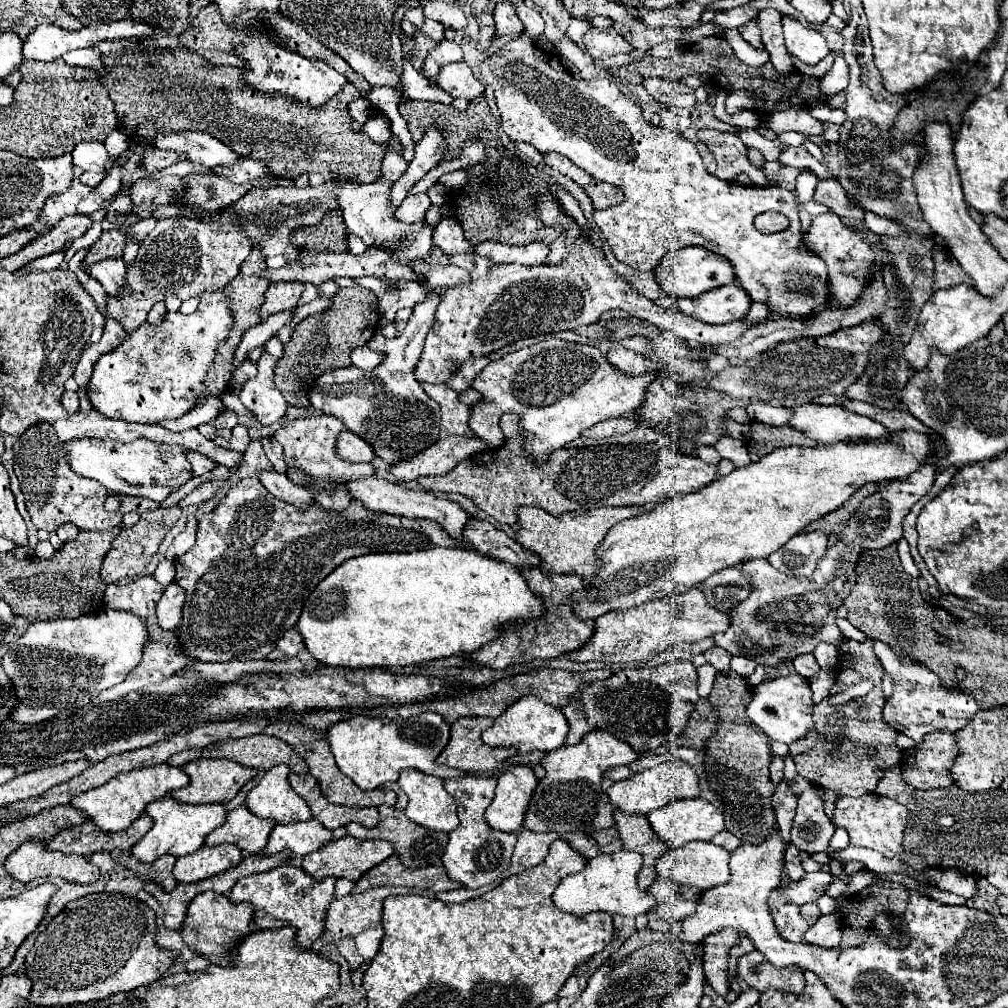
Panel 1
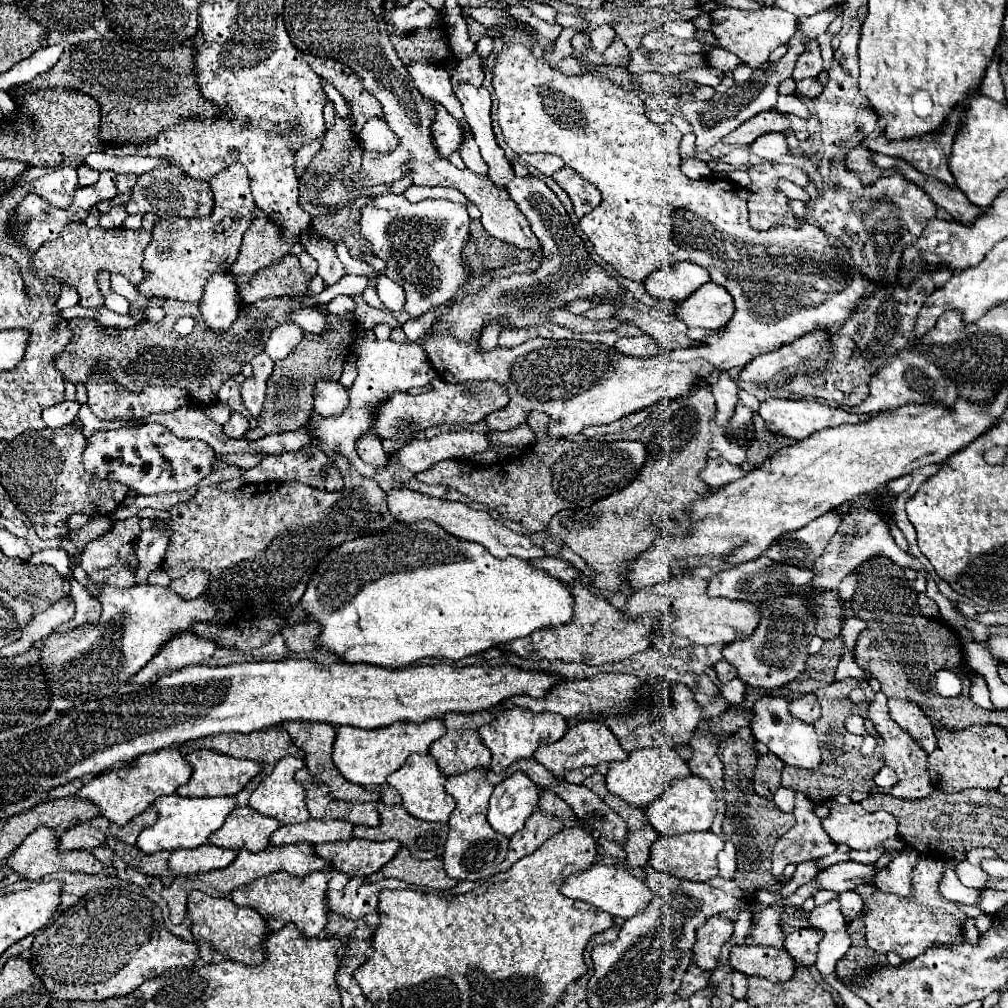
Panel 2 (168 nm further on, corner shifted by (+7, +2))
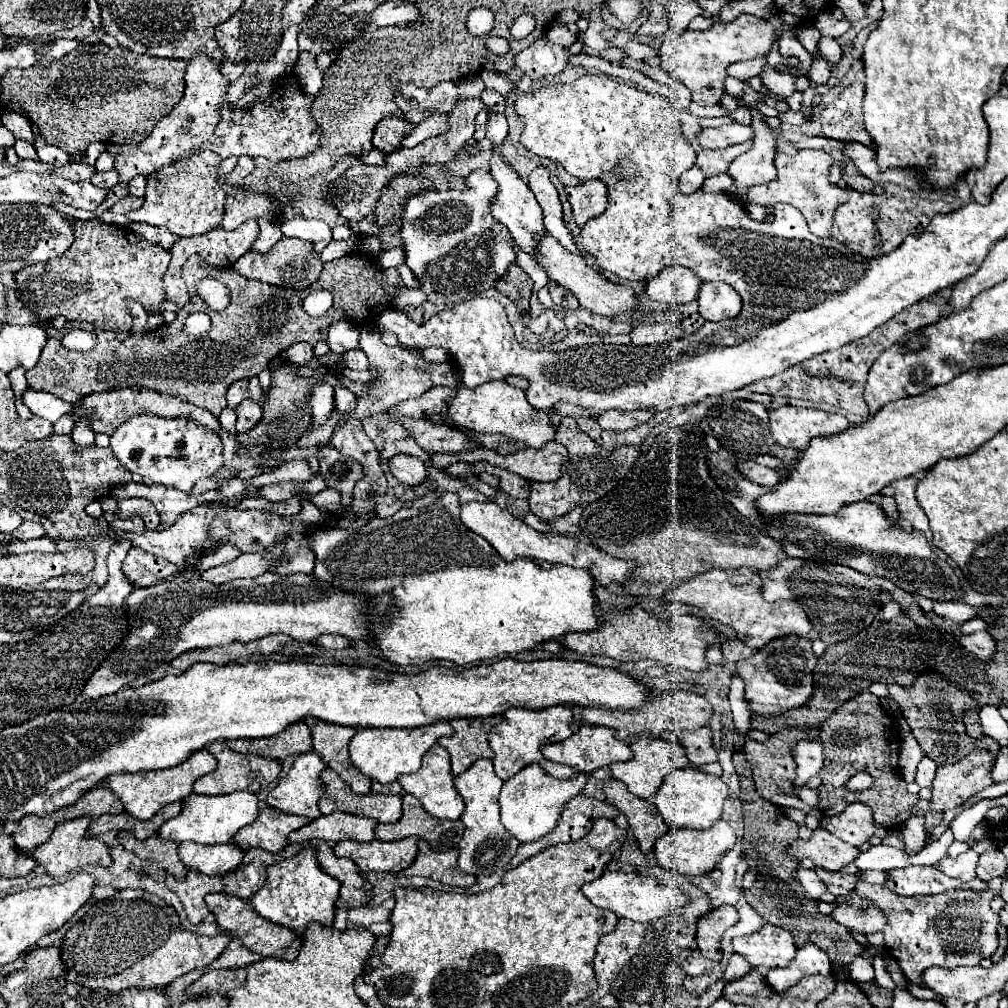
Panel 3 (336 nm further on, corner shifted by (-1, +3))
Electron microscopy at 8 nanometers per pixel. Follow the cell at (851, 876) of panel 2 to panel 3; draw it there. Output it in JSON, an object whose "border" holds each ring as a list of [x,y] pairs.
{"border":[[[908,866],[902,870],[892,870],[892,878],[886,882],[890,890],[902,896],[918,896],[918,894],[938,894],[950,888],[966,888],[966,890],[984,890],[988,882],[980,878],[972,878],[970,882],[954,880],[932,866]]]}

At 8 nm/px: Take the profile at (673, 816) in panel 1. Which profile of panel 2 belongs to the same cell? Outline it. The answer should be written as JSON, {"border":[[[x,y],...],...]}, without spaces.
{"border":[[[688,775],[684,779],[674,781],[656,801],[652,801],[646,807],[646,819],[648,823],[658,829],[664,835],[682,835],[682,833],[692,833],[692,831],[710,831],[712,821],[716,815],[716,805],[714,805],[714,791],[708,781],[698,779],[696,775]]]}

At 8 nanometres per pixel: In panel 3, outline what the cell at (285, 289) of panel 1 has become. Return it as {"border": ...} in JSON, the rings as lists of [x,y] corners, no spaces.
{"border":[[[286,238],[278,240],[268,252],[256,252],[250,250],[244,256],[240,256],[234,262],[234,270],[238,270],[242,276],[250,278],[250,280],[260,280],[260,282],[268,282],[274,286],[282,286],[282,288],[296,288],[296,290],[304,290],[310,284],[314,284],[320,278],[322,272],[322,260],[320,254],[314,250],[312,242],[304,242],[298,238]]]}

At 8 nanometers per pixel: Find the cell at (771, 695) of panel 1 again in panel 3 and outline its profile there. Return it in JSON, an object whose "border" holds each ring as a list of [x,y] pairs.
{"border":[[[800,740],[794,750],[794,760],[798,764],[796,768],[796,780],[794,786],[806,786],[806,782],[816,776],[824,766],[824,746],[818,740]]]}

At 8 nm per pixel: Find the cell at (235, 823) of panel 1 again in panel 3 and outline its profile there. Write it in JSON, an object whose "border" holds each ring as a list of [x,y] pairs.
{"border":[[[268,806],[260,812],[260,816],[250,826],[242,828],[236,834],[234,844],[238,844],[242,850],[258,846],[266,852],[282,852],[286,846],[288,834],[310,822],[312,822],[310,818],[286,814],[286,812],[280,812],[278,808]]]}

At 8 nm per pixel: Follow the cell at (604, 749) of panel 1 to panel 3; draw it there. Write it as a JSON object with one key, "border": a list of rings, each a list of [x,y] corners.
{"border":[[[580,724],[580,728],[578,728],[576,734],[572,734],[564,742],[546,744],[546,746],[542,746],[540,752],[542,752],[542,756],[546,756],[552,762],[566,764],[566,766],[576,768],[578,772],[586,772],[586,774],[590,774],[596,768],[610,766],[614,762],[626,762],[626,760],[632,758],[630,746],[626,742],[616,740],[612,728],[606,728],[606,726],[590,726],[590,724]]]}

